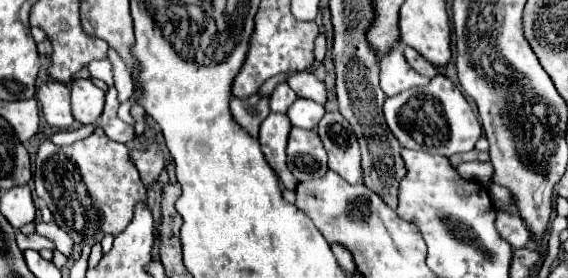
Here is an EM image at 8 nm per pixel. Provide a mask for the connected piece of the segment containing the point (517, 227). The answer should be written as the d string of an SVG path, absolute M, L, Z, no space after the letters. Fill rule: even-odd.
M498 211L496 229L498 229L498 233L500 233L514 249L528 247L530 241L532 241L532 235L530 235L526 223L524 223L518 215L510 215L508 211Z

